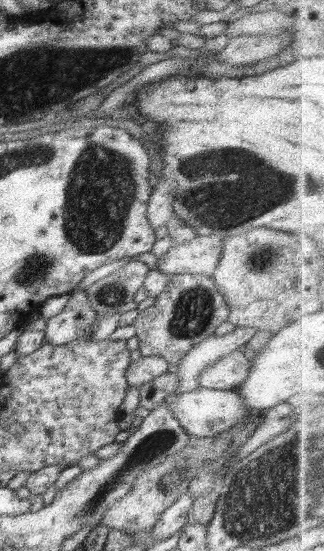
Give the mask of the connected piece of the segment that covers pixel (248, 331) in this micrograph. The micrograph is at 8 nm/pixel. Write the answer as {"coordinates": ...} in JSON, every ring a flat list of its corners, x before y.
{"coordinates":[[237,327,234,331,217,337,204,339,198,346,195,346,187,355,181,359,177,377,179,378,178,390,172,396,184,391,193,391,200,387,198,377,209,367,223,359,226,355,243,349,255,336,256,329]]}

